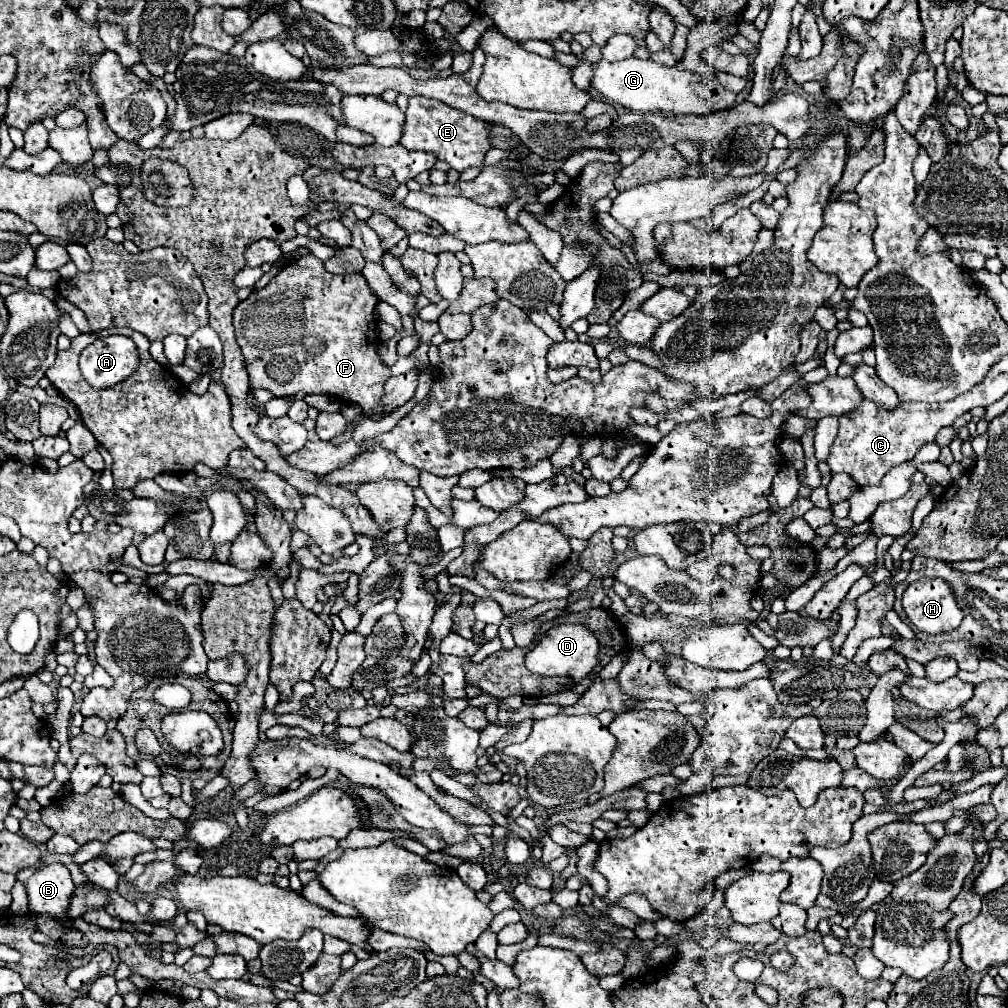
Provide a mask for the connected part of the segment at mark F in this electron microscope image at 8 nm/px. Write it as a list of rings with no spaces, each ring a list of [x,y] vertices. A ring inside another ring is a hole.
[[[314,254],[300,256],[286,264],[264,288],[252,292],[234,308],[236,340],[246,358],[250,386],[270,390],[274,396],[296,396],[298,392],[338,396],[342,402],[358,404],[370,420],[382,420],[386,410],[376,412],[376,408],[382,404],[390,366],[378,356],[376,304],[378,298],[372,294],[362,274],[330,274],[326,272],[324,262]]]

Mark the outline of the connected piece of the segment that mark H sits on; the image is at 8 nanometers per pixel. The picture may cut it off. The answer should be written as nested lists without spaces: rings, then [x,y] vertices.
[[[940,578],[912,582],[902,596],[902,604],[910,622],[926,634],[952,632],[963,619],[950,584]]]

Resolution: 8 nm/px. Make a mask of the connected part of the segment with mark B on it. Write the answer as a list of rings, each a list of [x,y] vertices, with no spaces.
[[[52,862],[36,870],[26,882],[30,912],[50,914],[52,918],[66,918],[66,908],[74,892],[74,882],[64,864]]]

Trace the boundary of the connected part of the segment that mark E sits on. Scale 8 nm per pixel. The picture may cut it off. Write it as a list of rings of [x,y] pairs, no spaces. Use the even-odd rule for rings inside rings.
[[[414,96],[408,102],[404,134],[400,138],[400,144],[408,150],[432,152],[436,156],[436,160],[444,160],[450,164],[450,168],[464,172],[474,166],[478,166],[478,168],[484,166],[484,156],[492,148],[490,124],[480,118],[474,118],[462,110],[454,110],[454,108],[442,104],[440,100],[432,100],[426,96]]]

